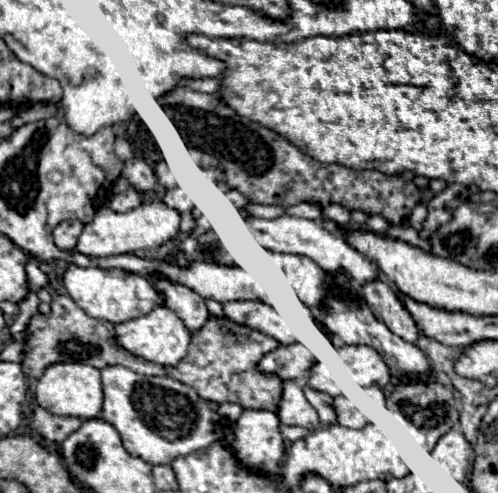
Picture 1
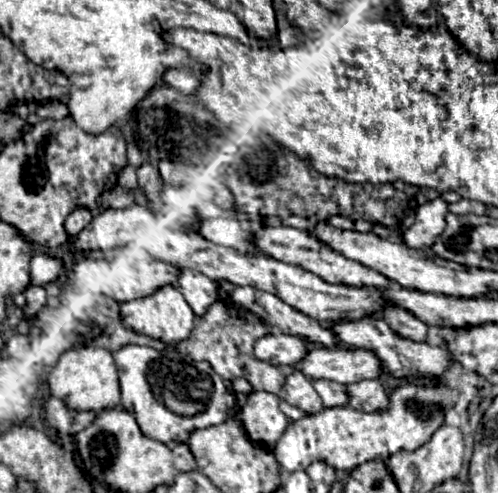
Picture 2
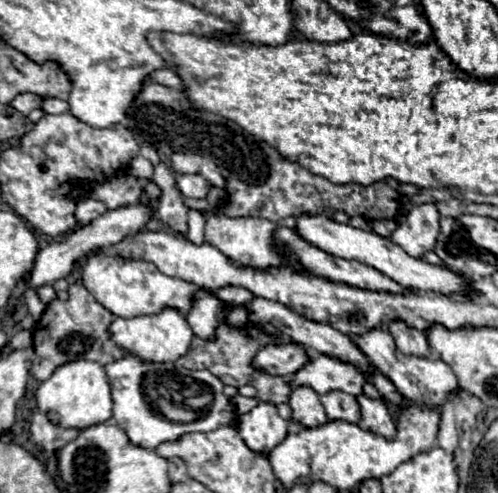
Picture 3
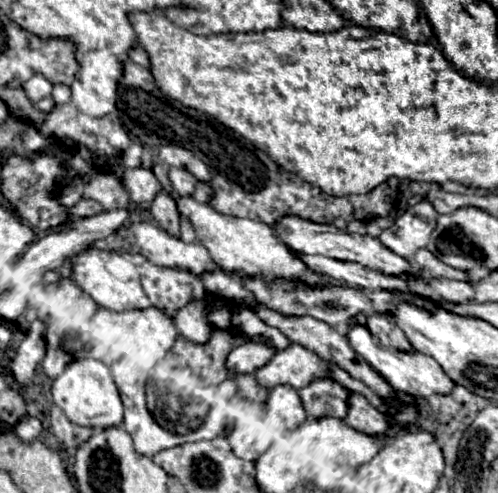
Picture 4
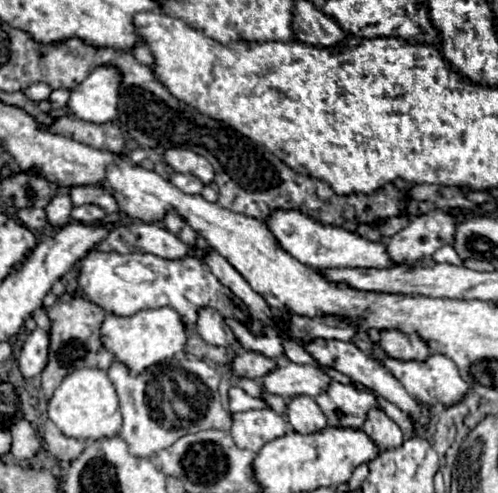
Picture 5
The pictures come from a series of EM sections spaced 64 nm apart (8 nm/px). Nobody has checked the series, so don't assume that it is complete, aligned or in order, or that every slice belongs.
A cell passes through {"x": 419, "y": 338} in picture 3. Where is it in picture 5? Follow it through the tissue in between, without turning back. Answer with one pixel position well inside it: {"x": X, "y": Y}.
{"x": 408, "y": 346}

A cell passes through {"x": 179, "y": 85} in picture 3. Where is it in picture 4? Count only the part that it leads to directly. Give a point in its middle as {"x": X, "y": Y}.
{"x": 139, "y": 57}

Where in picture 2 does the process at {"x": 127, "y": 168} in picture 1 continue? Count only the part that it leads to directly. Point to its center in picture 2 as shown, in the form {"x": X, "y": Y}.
{"x": 148, "y": 179}

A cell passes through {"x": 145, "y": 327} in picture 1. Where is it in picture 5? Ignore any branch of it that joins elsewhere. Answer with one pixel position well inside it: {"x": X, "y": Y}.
{"x": 150, "y": 336}

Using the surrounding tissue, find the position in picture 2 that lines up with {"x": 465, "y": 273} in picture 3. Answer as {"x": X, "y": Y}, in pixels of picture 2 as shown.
{"x": 470, "y": 269}

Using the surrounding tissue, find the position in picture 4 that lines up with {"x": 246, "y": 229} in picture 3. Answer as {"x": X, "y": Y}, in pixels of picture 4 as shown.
{"x": 236, "y": 229}

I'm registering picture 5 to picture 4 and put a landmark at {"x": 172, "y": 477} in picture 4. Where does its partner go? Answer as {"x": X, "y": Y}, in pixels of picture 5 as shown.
{"x": 170, "y": 473}

